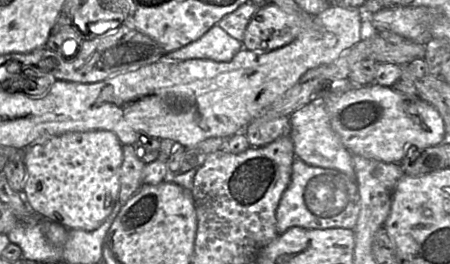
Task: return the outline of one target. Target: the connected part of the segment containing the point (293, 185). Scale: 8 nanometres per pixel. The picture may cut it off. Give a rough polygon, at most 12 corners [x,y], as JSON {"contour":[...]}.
{"contour":[[295,157],[276,210],[292,227],[354,229],[356,179]]}

